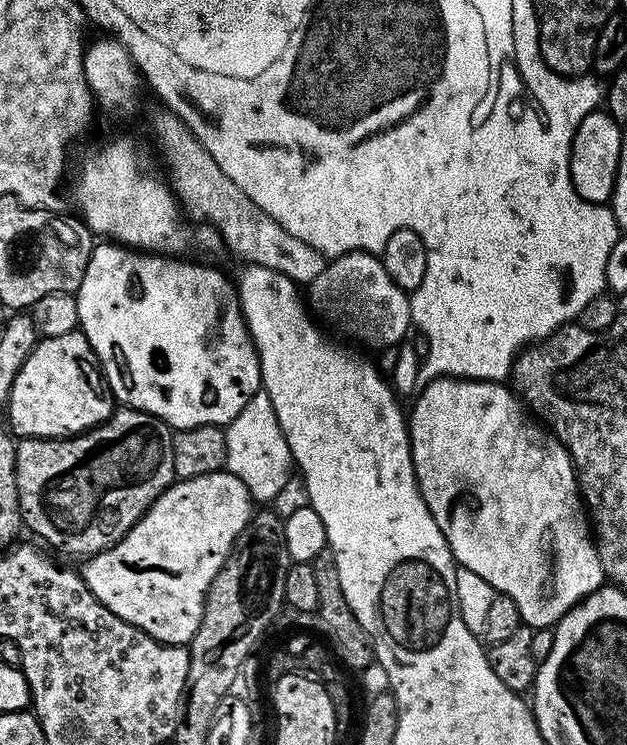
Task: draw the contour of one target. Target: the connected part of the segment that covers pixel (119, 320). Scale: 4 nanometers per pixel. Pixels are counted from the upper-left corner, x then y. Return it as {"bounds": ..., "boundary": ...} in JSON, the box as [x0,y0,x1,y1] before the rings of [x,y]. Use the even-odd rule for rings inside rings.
{"bounds":[74,242,261,428],"boundary":[[[100,242],[95,245],[90,254],[90,262],[86,266],[86,274],[82,278],[80,288],[74,293],[78,306],[79,331],[90,342],[94,354],[100,359],[100,366],[104,379],[108,381],[108,389],[121,405],[137,408],[148,412],[163,420],[169,428],[197,428],[214,424],[227,426],[233,418],[250,402],[255,392],[261,391],[260,382],[260,355],[252,341],[248,323],[244,320],[244,311],[240,309],[240,294],[235,283],[232,284],[216,268],[208,264],[191,264],[188,258],[173,258],[168,254],[153,254],[142,252],[115,242]]]}

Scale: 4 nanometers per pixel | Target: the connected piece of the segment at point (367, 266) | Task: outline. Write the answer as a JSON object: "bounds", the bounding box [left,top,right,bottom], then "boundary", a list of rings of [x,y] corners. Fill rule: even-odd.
{"bounds":[306,252,413,350],"boundary":[[[348,252],[345,256],[329,259],[322,274],[318,274],[318,278],[314,278],[314,282],[307,285],[306,300],[311,311],[321,321],[324,319],[326,323],[333,324],[342,335],[349,336],[350,339],[357,340],[373,350],[397,347],[401,343],[399,340],[407,334],[408,328],[410,332],[413,327],[409,293],[390,278],[381,257],[371,252]]]}

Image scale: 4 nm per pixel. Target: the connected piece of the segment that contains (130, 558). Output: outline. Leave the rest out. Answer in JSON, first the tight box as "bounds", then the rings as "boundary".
{"bounds":[82,470,254,645],"boundary":[[[221,470],[202,474],[198,478],[176,480],[114,547],[83,561],[82,575],[86,586],[94,598],[118,614],[118,618],[130,622],[164,644],[187,645],[202,622],[204,600],[218,570],[222,570],[228,553],[253,515],[254,501],[244,483],[232,472]]]}

